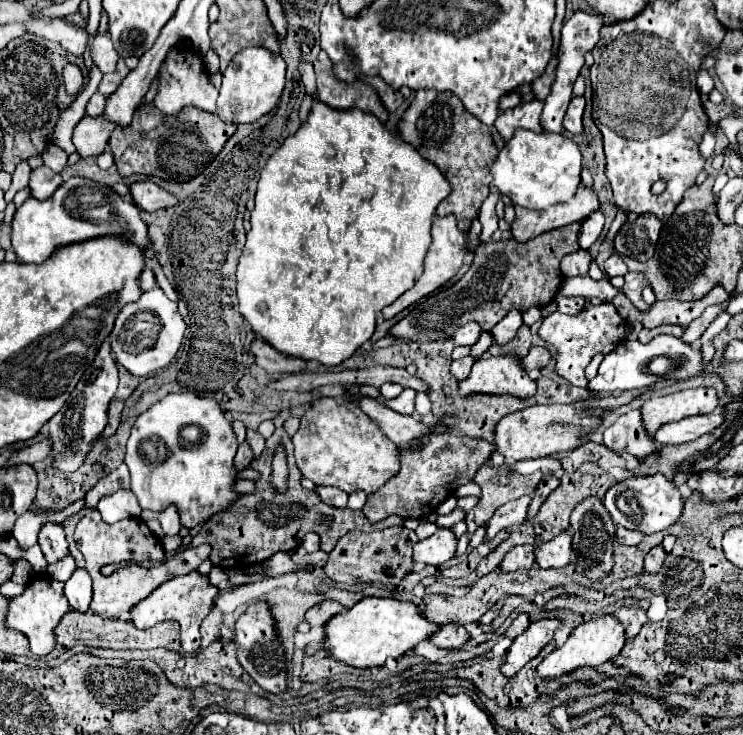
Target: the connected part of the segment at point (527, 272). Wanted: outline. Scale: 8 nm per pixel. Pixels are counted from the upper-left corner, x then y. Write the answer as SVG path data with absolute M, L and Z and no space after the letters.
M575 222L567 228L545 232L543 236L535 236L527 242L499 240L481 244L475 250L475 260L463 278L453 286L421 300L403 320L399 320L389 330L389 336L403 342L429 344L451 338L459 326L471 320L477 320L483 330L491 330L513 308L519 312L525 312L533 306L545 308L555 300L563 282L563 274L559 270L561 258L579 250L579 228L581 224Z

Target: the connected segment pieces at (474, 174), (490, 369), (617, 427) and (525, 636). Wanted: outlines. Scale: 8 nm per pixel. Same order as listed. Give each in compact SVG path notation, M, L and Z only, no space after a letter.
M417 90L411 106L399 120L399 134L403 140L411 142L421 156L445 170L451 182L451 194L437 206L437 214L455 214L459 228L469 230L471 220L479 214L483 200L489 196L491 176L487 176L487 168L483 168L483 156L495 156L493 152L499 152L491 128L469 114L453 92Z
M517 354L491 356L489 360L479 358L475 360L471 374L459 382L459 392L463 396L471 392L533 396L535 390L537 390L537 382L529 378Z
M629 412L623 414L623 418L617 418L617 422L603 432L603 444L605 448L617 452L617 454L631 454L639 460L647 458L655 452L659 452L659 446L655 440L647 434L643 428L641 412Z
M543 618L537 622L531 622L529 628L515 638L507 652L507 660L503 664L505 676L515 676L531 658L539 654L539 650L553 640L555 630L561 626L561 620L557 618Z

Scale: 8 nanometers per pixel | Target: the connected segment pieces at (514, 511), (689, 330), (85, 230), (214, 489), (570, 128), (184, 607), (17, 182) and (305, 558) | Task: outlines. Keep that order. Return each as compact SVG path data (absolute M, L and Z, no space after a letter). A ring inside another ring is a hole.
M521 496L521 498L515 498L515 500L503 504L487 524L487 538L493 538L503 528L525 522L529 504L531 504L531 496Z
M723 302L723 304L719 304L719 306L709 306L697 320L693 320L687 328L685 328L685 334L683 334L683 340L687 342L687 344L693 344L693 342L697 342L699 338L701 338L701 334L709 328L709 324L715 320L715 316L723 310L727 306L727 302Z
M69 178L63 182L55 194L47 200L27 198L23 206L17 208L13 218L13 232L11 242L17 258L21 262L33 262L41 264L49 258L49 254L57 246L83 242L93 236L129 236L133 242L137 242L141 248L145 248L145 256L153 256L149 250L149 234L147 226L139 216L139 210L133 202L123 200L119 194L115 194L109 186L97 184L87 178Z
M193 392L169 394L145 410L131 428L125 454L125 464L131 472L131 492L137 496L141 508L155 512L175 504L183 526L195 528L199 522L209 520L215 512L229 508L229 504L239 496L233 492L237 476L237 470L233 468L235 452L235 432L215 400L199 398ZM187 424L203 428L205 438L201 444L191 448L181 444L179 432Z
M573 98L569 104L569 110L565 114L563 126L567 132L571 134L581 134L583 132L583 124L581 124L581 116L583 116L583 108L585 108L585 98Z
M193 570L185 576L167 580L155 592L151 592L151 596L147 596L147 600L141 600L131 610L131 620L135 622L137 628L151 628L165 620L179 622L181 624L181 646L187 654L195 654L195 652L199 652L199 646L201 646L199 626L201 626L203 618L211 612L217 596L219 596L219 588L209 582L209 574L199 574L197 570Z
M23 160L23 162L15 168L15 172L13 172L11 188L5 192L5 200L7 200L7 202L11 202L13 196L15 196L21 188L25 188L25 186L29 184L29 176L31 176L31 166L29 166L27 160Z
M302 547L291 550L288 554L294 563L300 565L316 565L324 563L329 556L329 553L324 552L321 549L313 553L307 553Z

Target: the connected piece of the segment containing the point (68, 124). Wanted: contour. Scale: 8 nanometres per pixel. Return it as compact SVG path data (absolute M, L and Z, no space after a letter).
M93 64L91 66L91 76L89 76L89 84L77 94L75 102L63 112L63 116L59 118L57 126L55 126L55 132L53 132L53 138L51 142L61 146L67 154L75 152L75 146L71 144L71 136L73 136L73 128L77 126L77 122L85 116L85 106L89 102L89 98L97 92L97 86L99 86L99 80L103 78L103 72L97 70L97 66Z

